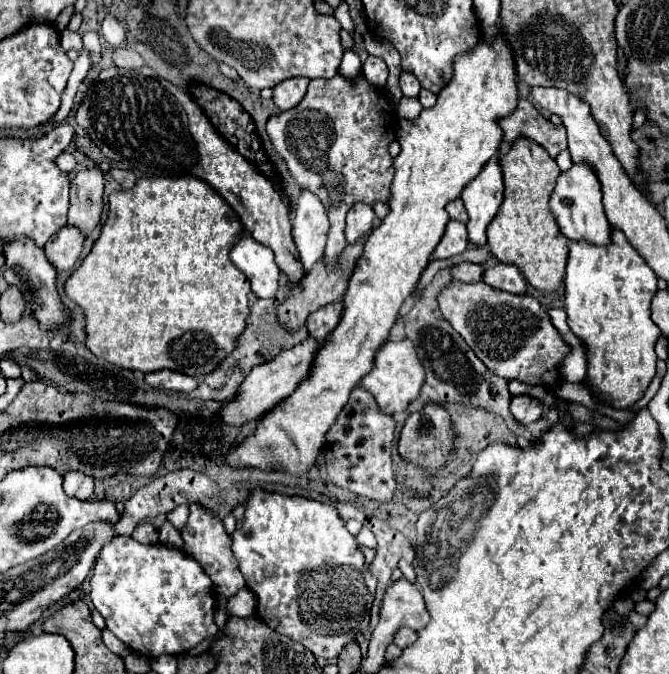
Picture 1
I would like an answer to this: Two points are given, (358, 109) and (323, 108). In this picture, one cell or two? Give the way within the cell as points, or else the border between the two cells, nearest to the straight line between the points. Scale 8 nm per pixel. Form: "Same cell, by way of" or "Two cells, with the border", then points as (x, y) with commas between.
Same cell, by way of (341, 113)

